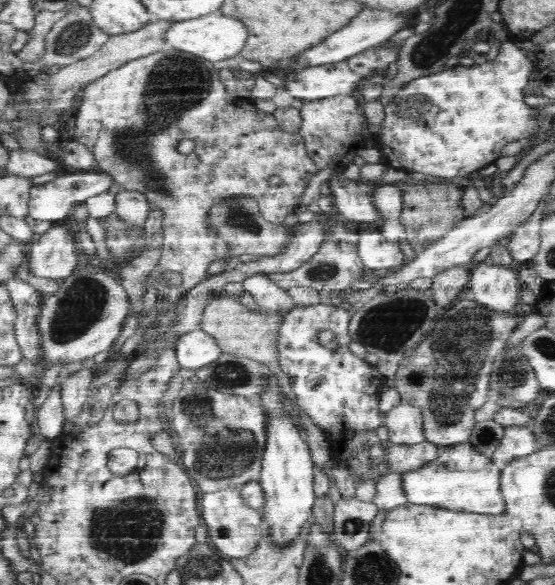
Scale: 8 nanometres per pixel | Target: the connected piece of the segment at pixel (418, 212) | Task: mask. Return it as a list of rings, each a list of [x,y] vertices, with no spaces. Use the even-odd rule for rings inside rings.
[[[409,181],[402,186],[403,209],[401,225],[407,227],[406,240],[416,253],[425,250],[433,242],[443,238],[449,229],[463,220],[466,215],[461,205],[463,189],[450,182],[429,183]]]

